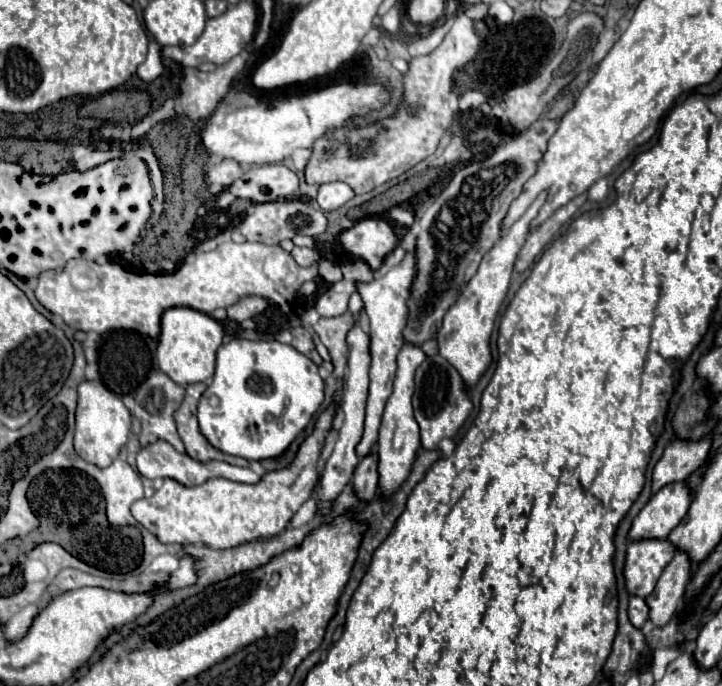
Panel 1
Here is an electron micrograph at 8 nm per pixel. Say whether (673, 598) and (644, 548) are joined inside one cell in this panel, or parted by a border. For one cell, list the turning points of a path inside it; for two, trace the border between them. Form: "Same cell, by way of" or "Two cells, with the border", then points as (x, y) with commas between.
Two cells, with the border (646, 598), (655, 590), (665, 567), (673, 560), (678, 550)

